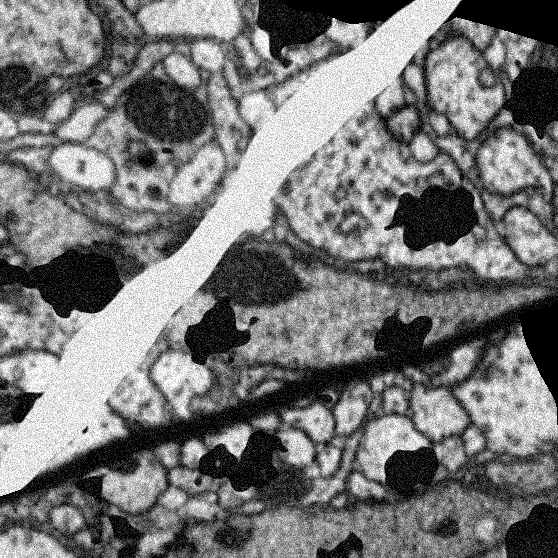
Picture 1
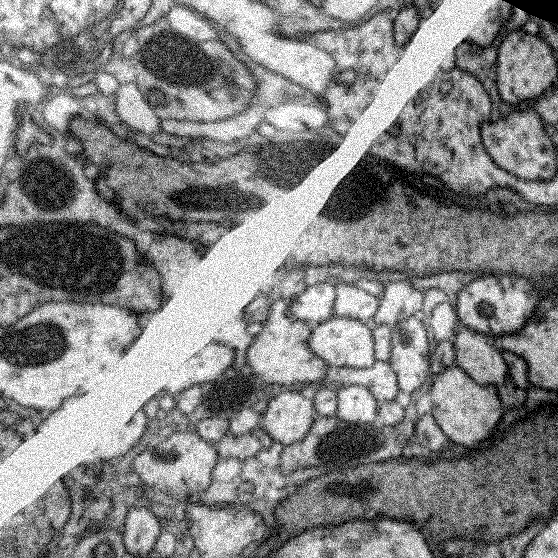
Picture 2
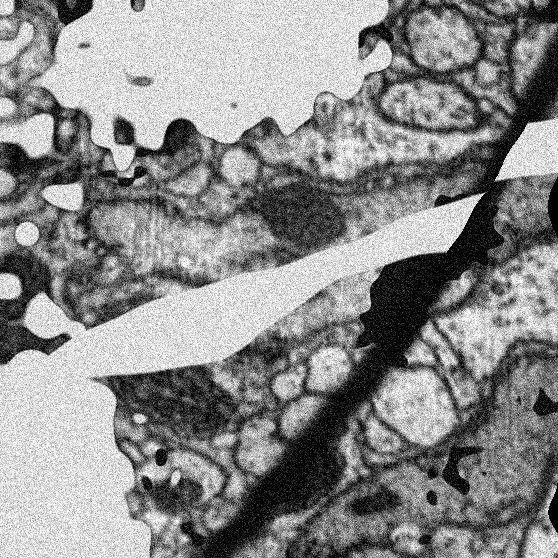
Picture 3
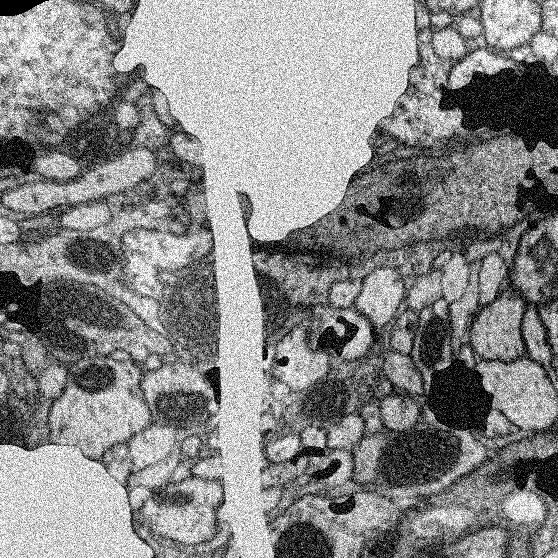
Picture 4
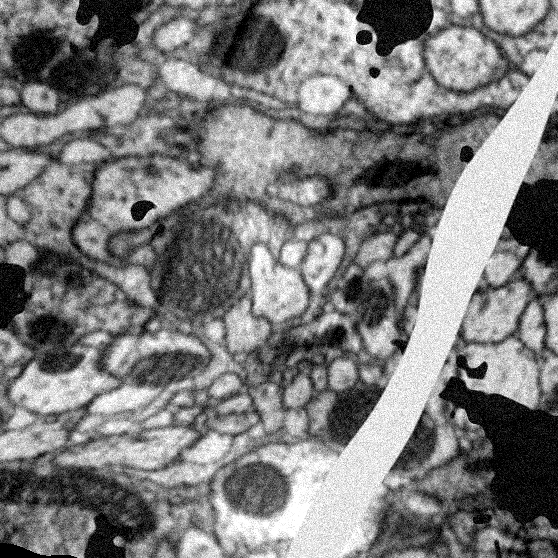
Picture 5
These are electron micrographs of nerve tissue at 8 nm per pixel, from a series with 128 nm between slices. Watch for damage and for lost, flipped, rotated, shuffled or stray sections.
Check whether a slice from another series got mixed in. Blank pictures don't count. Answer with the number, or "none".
none

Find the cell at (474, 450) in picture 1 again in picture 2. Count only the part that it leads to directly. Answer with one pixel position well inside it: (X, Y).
(518, 367)

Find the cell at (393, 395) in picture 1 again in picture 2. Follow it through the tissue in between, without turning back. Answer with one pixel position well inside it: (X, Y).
(445, 357)

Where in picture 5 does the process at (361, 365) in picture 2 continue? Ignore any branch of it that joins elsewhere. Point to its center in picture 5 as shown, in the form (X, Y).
(282, 296)

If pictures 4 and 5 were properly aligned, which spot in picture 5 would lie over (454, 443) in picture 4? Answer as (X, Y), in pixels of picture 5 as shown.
(428, 427)

